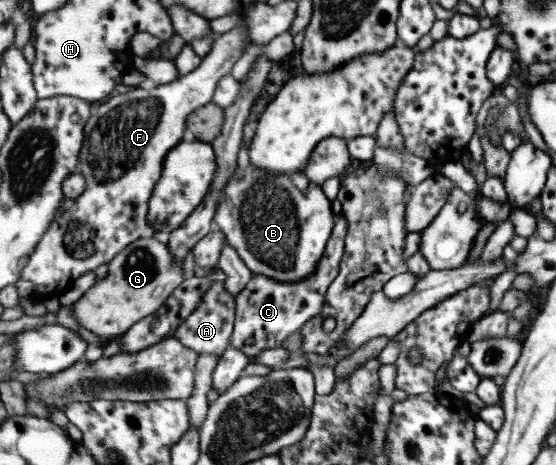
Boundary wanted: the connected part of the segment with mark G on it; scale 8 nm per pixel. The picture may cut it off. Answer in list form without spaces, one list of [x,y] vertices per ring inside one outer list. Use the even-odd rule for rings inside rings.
[[[142,238],[130,244],[108,264],[108,273],[73,305],[80,325],[103,340],[123,337],[130,328],[157,313],[174,291],[184,283],[182,261],[177,261],[171,246],[156,239]]]

